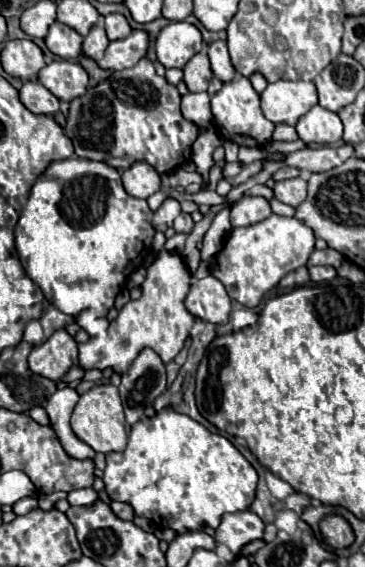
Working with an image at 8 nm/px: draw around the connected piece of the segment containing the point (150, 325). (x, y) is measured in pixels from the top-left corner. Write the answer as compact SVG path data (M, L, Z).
M161 251L159 259L147 269L147 277L141 285L141 297L133 303L127 303L119 317L109 325L111 341L93 341L79 343L79 367L81 369L107 369L111 367L115 373L123 375L141 349L153 349L163 363L169 363L185 345L189 331L195 323L195 317L185 309L183 301L191 285L191 273L183 263L181 255Z

